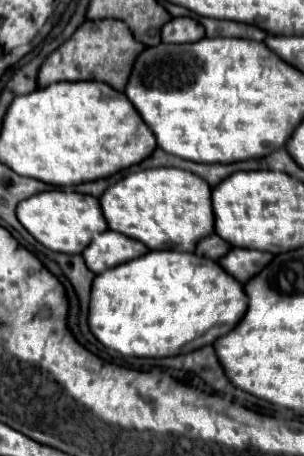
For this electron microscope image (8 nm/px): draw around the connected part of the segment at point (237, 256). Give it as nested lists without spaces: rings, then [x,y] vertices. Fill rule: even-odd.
[[[232,249],[232,253],[228,253],[226,257],[220,259],[220,265],[232,273],[232,277],[236,277],[238,281],[250,281],[256,273],[260,273],[260,269],[264,269],[264,265],[268,265],[268,261],[272,261],[272,253],[266,251],[252,251],[252,249]]]

